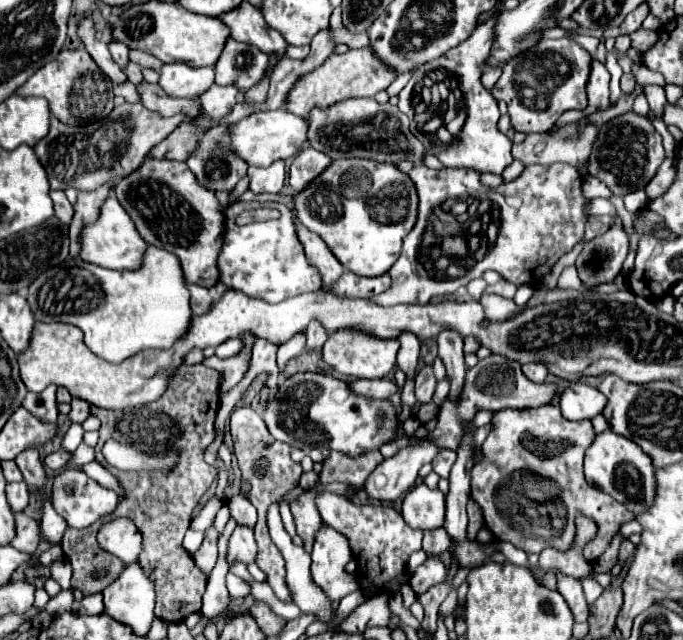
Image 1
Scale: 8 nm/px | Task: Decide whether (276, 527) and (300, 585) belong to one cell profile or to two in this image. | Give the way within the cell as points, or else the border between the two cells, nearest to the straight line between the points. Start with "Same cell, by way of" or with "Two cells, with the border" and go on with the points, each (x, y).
Same cell, by way of (292, 556)

